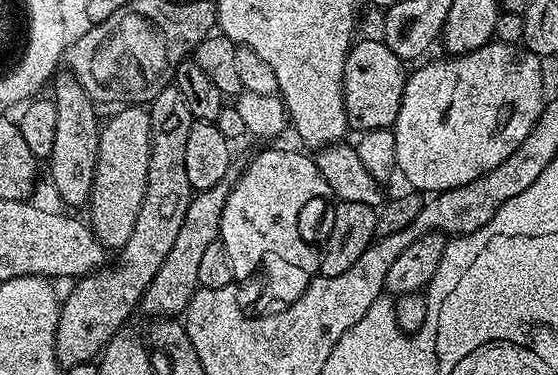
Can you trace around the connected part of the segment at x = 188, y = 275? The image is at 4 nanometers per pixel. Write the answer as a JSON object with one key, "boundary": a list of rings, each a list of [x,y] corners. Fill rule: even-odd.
{"boundary":[[[232,168],[221,182],[213,184],[213,188],[198,191],[192,197],[189,208],[185,212],[185,221],[181,223],[181,232],[177,232],[177,240],[173,240],[173,248],[169,248],[169,256],[165,256],[165,264],[157,272],[157,276],[143,293],[141,310],[151,314],[152,319],[175,318],[186,311],[189,300],[200,289],[197,271],[201,264],[201,255],[209,248],[209,244],[219,241],[219,225],[221,212],[225,212],[225,200],[229,200],[229,192],[240,171]]]}

